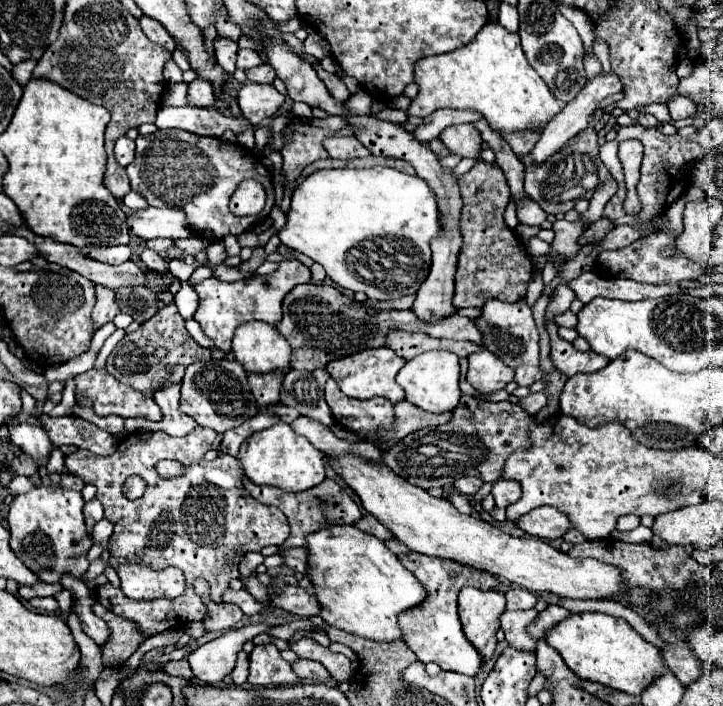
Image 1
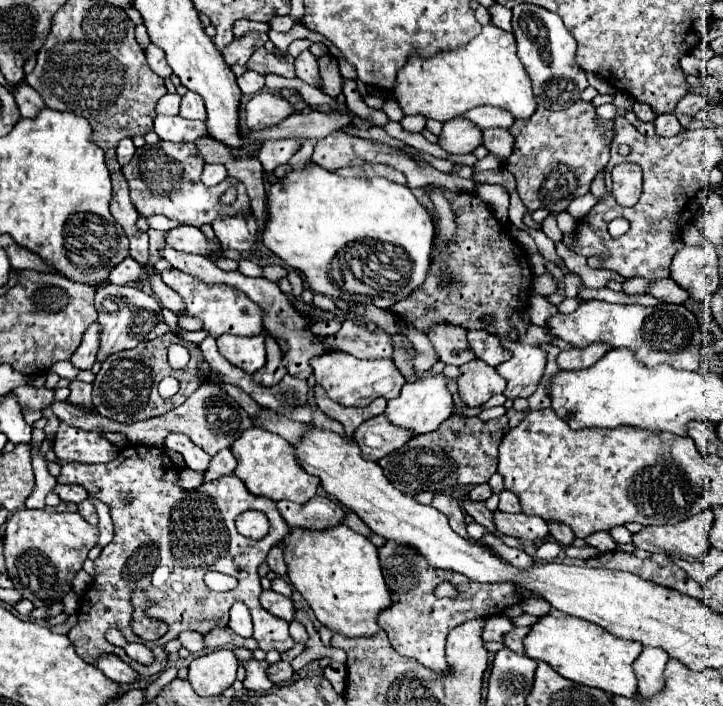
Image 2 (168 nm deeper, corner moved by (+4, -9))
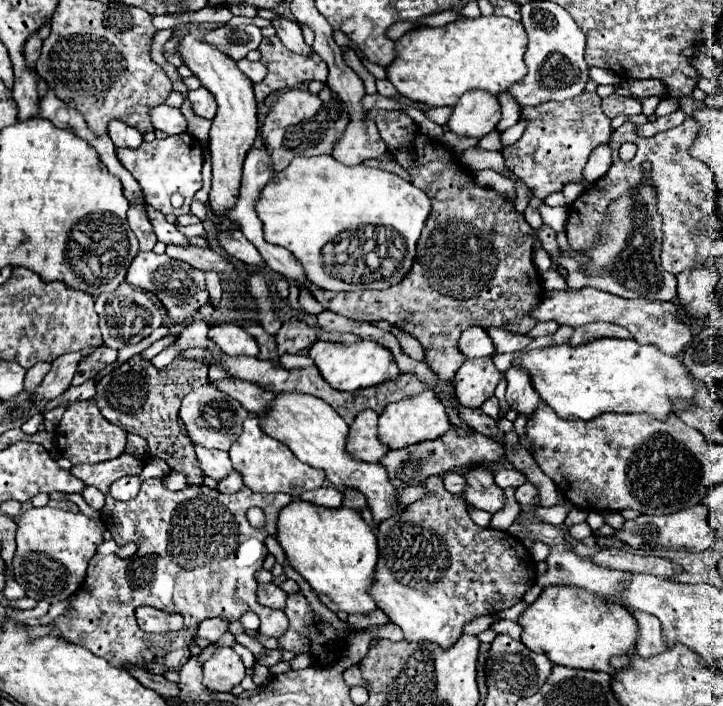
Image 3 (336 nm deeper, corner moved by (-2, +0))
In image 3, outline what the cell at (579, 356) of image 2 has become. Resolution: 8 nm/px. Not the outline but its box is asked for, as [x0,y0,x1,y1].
[570,323,632,345]

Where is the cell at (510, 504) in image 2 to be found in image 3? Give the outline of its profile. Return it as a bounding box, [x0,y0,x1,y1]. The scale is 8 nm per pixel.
[516,483,540,505]

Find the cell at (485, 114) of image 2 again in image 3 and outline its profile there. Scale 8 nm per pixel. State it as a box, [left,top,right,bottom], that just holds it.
[510,1,588,105]

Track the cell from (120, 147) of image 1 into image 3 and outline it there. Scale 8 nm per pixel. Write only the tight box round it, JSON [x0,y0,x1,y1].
[108,119,142,149]

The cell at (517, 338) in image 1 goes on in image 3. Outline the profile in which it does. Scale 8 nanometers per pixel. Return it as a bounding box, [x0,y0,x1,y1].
[506,367,540,419]

